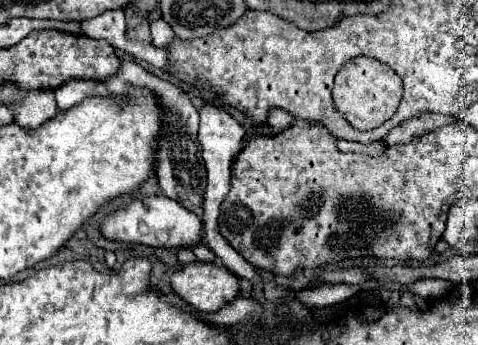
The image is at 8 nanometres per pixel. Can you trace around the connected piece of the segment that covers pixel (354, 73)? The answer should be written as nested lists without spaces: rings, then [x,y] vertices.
[[[370,57],[350,59],[334,79],[334,107],[336,111],[354,127],[354,129],[374,129],[382,125],[400,105],[402,99],[402,81],[400,77],[384,63],[374,61]]]

